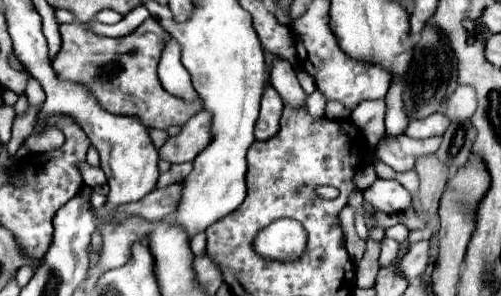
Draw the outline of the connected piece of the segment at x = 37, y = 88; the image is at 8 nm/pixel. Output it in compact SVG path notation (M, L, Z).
M29 75L25 93L27 93L27 97L29 97L29 105L35 105L35 107L41 107L41 105L43 105L43 101L45 101L45 93L43 93L41 85L37 85L37 81L33 81L31 75Z

